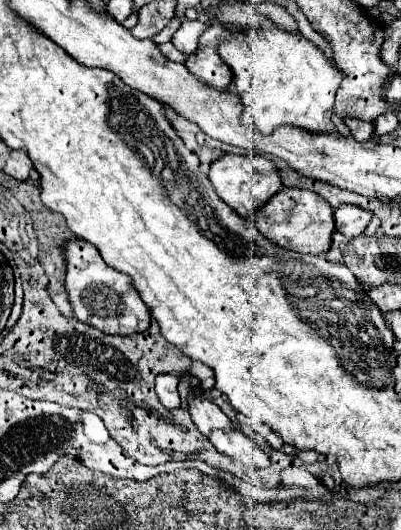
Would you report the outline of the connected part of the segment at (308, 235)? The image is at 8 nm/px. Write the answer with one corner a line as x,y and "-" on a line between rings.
283,189
275,193
265,207
257,211
253,223
271,243
301,255
325,255
331,247
331,235
335,231
331,205
317,193
305,189

